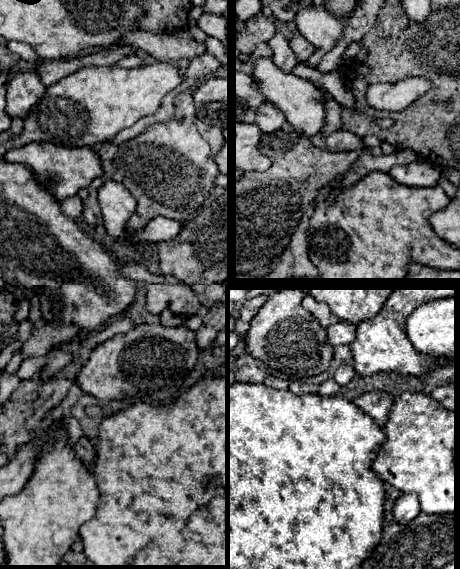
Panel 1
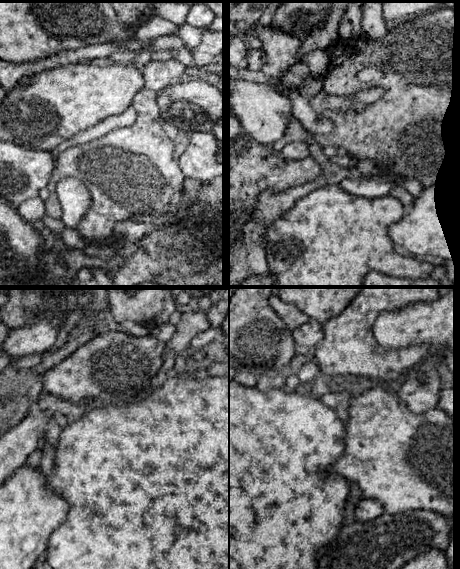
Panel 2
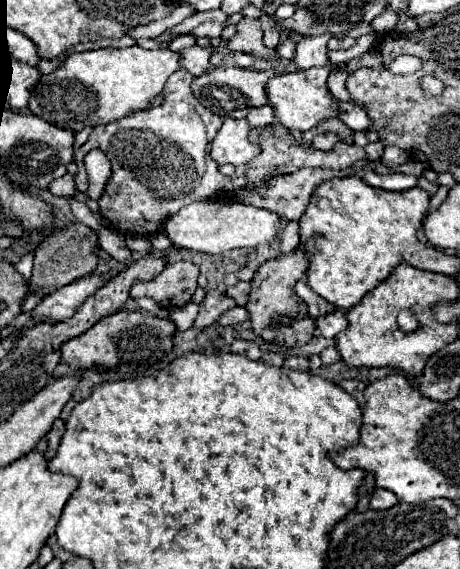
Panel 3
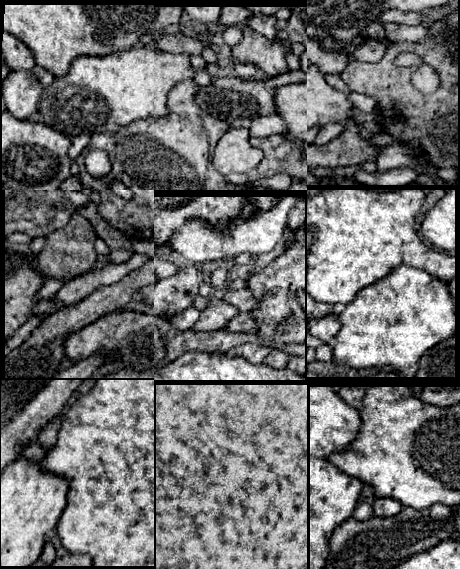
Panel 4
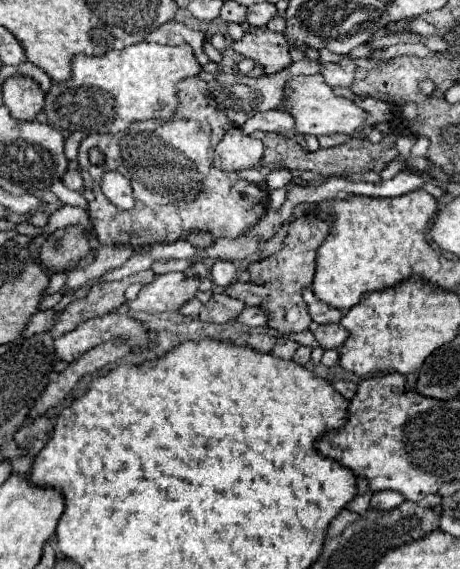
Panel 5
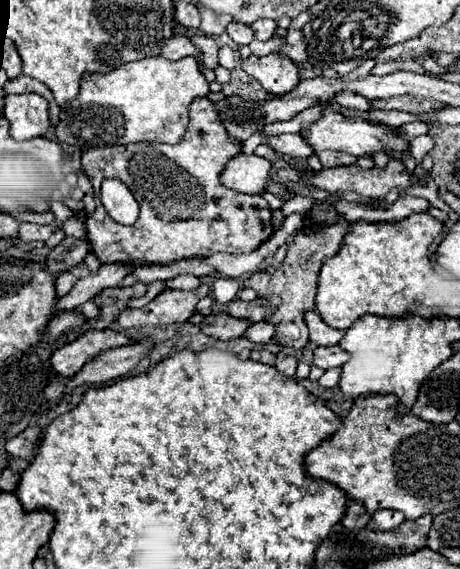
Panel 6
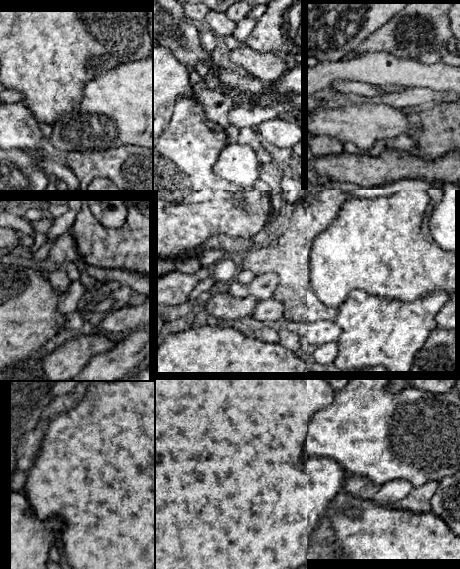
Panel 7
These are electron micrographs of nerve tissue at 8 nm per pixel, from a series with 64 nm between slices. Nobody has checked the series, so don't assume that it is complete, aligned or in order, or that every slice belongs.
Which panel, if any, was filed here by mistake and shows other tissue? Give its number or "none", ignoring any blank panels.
none

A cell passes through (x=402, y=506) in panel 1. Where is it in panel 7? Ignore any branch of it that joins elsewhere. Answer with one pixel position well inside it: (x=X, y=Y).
(x=394, y=490)

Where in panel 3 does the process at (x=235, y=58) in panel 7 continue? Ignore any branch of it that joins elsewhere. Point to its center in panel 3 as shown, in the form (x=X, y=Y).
(x=248, y=39)

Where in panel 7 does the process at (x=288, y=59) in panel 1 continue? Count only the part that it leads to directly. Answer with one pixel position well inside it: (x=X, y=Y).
(x=240, y=11)

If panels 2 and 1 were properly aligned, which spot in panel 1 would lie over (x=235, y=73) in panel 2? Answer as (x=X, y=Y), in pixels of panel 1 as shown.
(x=281, y=66)

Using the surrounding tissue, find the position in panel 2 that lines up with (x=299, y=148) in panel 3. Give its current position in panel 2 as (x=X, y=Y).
(x=271, y=161)

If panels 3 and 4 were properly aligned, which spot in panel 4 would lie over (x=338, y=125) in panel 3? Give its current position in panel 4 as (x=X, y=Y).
(x=335, y=119)

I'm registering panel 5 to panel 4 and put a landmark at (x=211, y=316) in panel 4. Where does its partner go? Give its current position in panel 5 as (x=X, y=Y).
(x=213, y=309)

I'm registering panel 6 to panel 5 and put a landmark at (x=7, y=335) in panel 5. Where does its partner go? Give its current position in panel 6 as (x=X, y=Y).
(x=5, y=347)

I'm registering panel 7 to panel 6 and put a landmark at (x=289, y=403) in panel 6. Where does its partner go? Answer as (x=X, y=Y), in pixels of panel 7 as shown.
(x=292, y=388)

